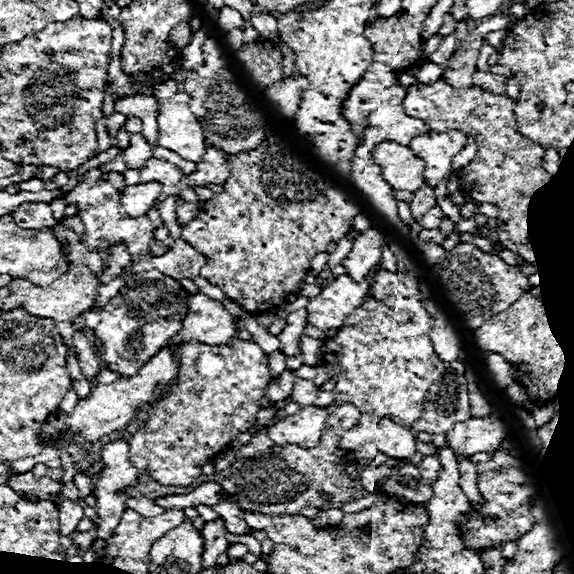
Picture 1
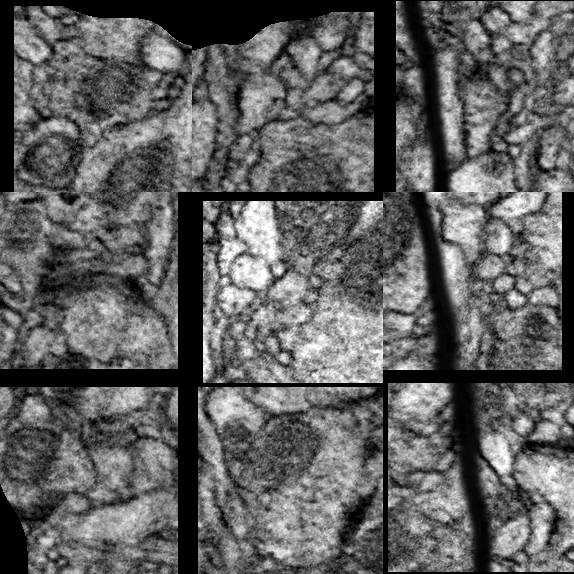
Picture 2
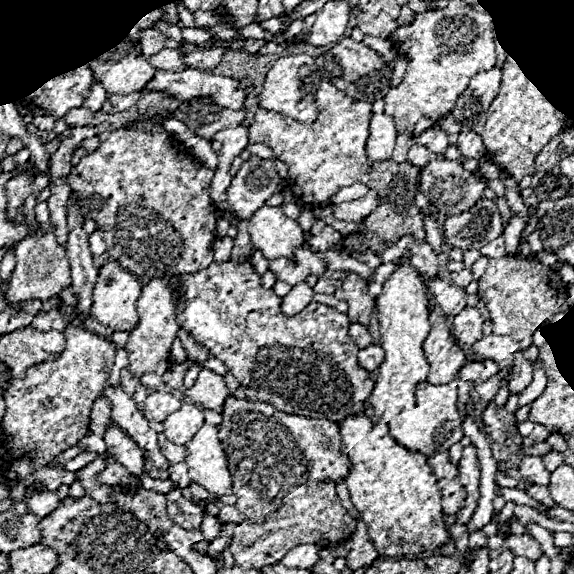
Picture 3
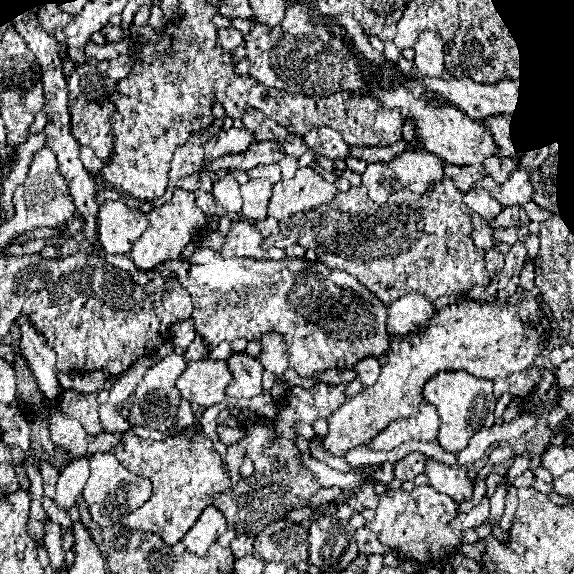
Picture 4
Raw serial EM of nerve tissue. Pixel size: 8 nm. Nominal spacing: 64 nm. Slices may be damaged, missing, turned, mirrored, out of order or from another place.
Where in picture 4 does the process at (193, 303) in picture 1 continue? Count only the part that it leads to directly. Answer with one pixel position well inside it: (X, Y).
(173, 226)

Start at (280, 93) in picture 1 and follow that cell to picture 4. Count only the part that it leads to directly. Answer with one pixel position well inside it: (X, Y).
(410, 314)

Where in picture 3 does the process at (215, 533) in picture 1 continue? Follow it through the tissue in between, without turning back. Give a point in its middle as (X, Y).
(226, 90)

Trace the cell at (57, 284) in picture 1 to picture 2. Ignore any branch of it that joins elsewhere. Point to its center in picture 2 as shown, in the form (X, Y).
(117, 398)

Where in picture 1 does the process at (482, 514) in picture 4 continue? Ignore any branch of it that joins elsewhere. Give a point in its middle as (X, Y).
(495, 83)

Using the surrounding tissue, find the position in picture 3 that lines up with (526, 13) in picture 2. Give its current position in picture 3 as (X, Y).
(529, 561)

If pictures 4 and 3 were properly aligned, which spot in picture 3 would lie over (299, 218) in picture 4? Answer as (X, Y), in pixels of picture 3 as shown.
(225, 444)

